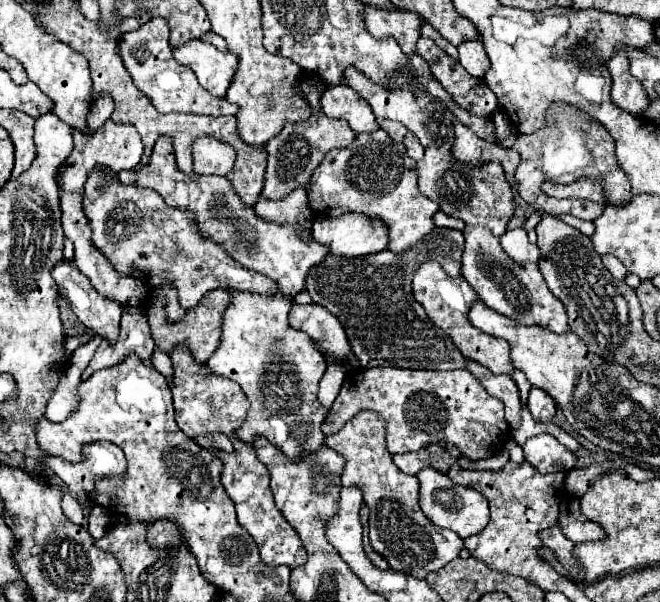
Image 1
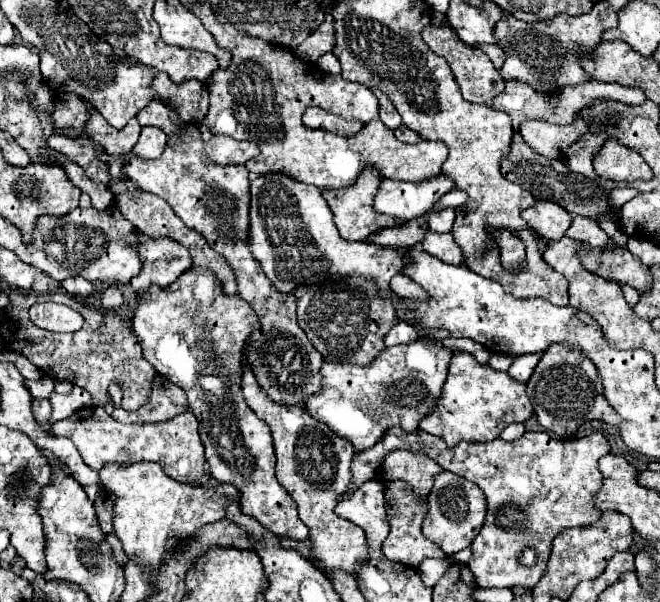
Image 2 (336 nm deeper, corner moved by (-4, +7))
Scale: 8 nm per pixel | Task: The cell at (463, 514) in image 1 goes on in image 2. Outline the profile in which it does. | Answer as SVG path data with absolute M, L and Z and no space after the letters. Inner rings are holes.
M442 471L434 479L434 489L428 495L428 503L430 503L430 511L422 525L424 535L430 541L434 541L448 557L470 547L474 537L480 533L484 515L486 515L486 497L484 497L482 489L478 485L462 479L460 475Z

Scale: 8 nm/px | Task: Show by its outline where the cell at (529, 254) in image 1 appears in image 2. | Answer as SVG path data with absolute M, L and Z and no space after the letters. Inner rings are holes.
M534 201L532 207L522 211L522 219L546 241L562 239L572 223L572 215L552 201Z

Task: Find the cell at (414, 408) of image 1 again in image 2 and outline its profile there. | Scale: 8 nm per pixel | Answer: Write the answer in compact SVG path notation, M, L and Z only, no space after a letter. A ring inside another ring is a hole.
M416 339L404 345L386 347L382 355L366 367L324 361L320 367L322 389L310 395L304 407L336 435L348 439L356 451L364 451L378 443L390 427L400 425L404 431L418 429L418 421L430 413L442 393L450 355L452 351L444 345Z

